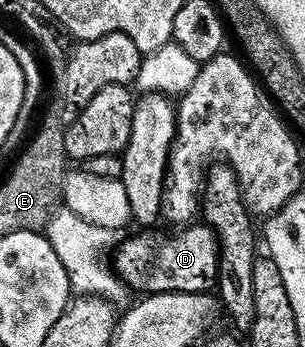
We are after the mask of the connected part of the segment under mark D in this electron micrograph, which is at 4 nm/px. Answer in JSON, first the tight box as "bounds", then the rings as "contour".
{"bounds":[115,223,220,295],"contour":[[[193,223],[180,231],[173,231],[173,234],[165,233],[162,237],[156,237],[153,231],[141,231],[138,237],[123,242],[121,250],[117,253],[115,273],[130,290],[138,289],[141,295],[155,293],[212,294],[217,288],[217,272],[220,266],[220,246],[216,234],[204,223]]]}

